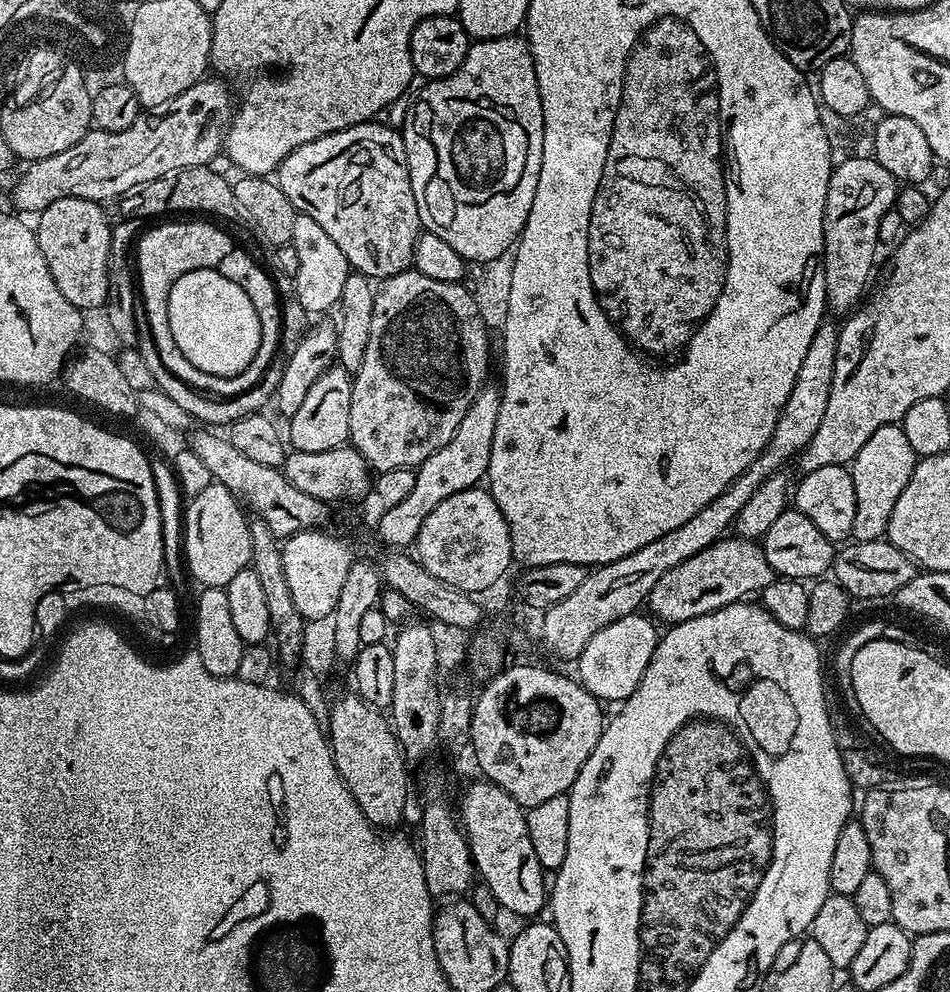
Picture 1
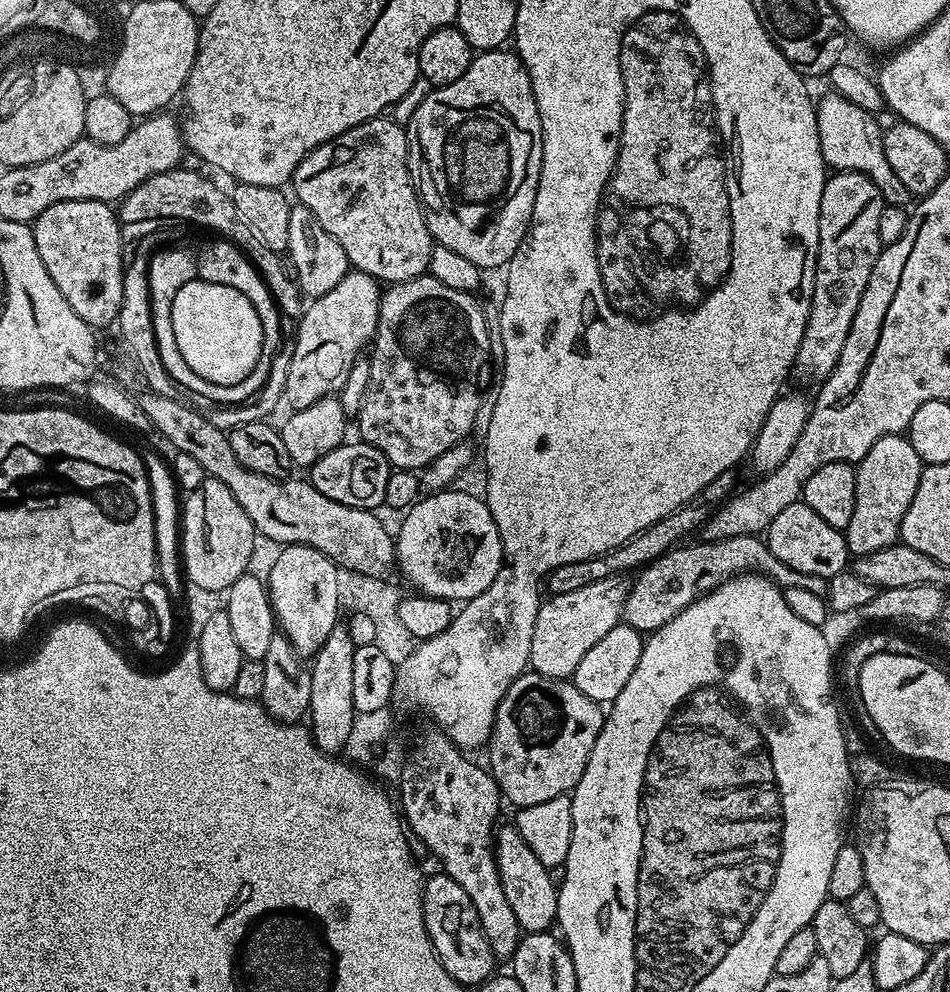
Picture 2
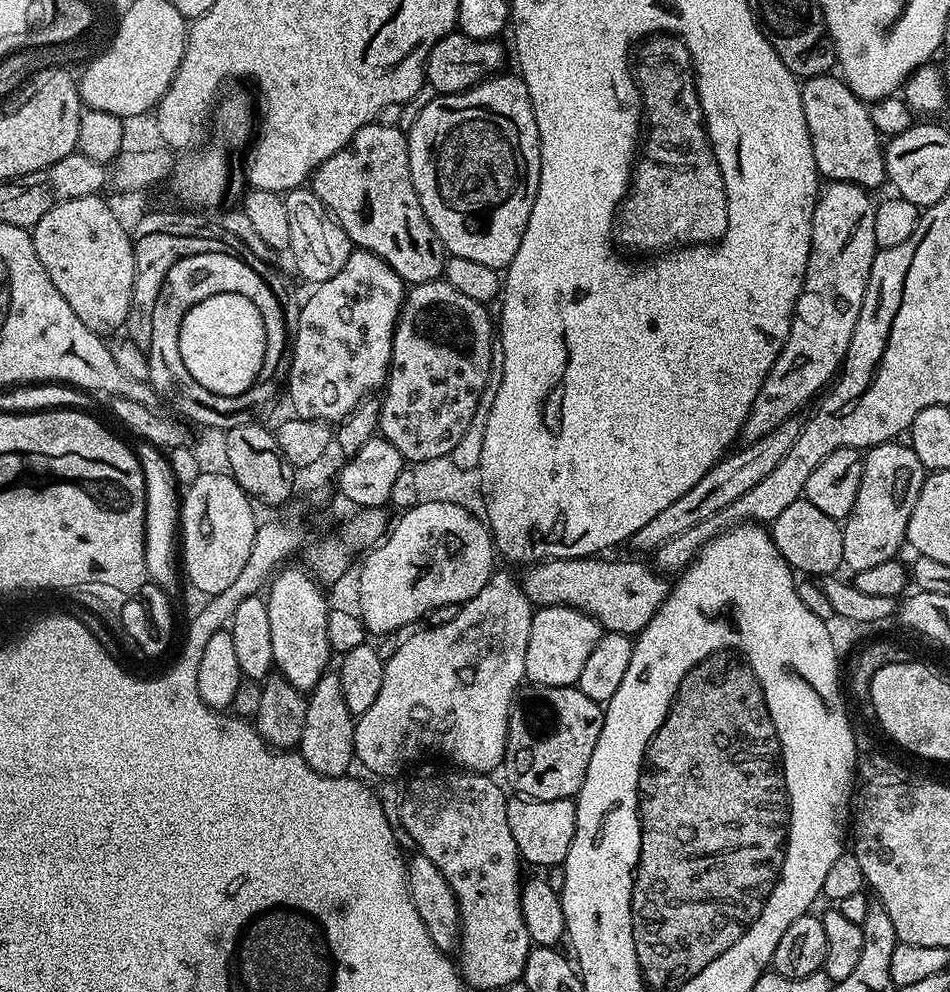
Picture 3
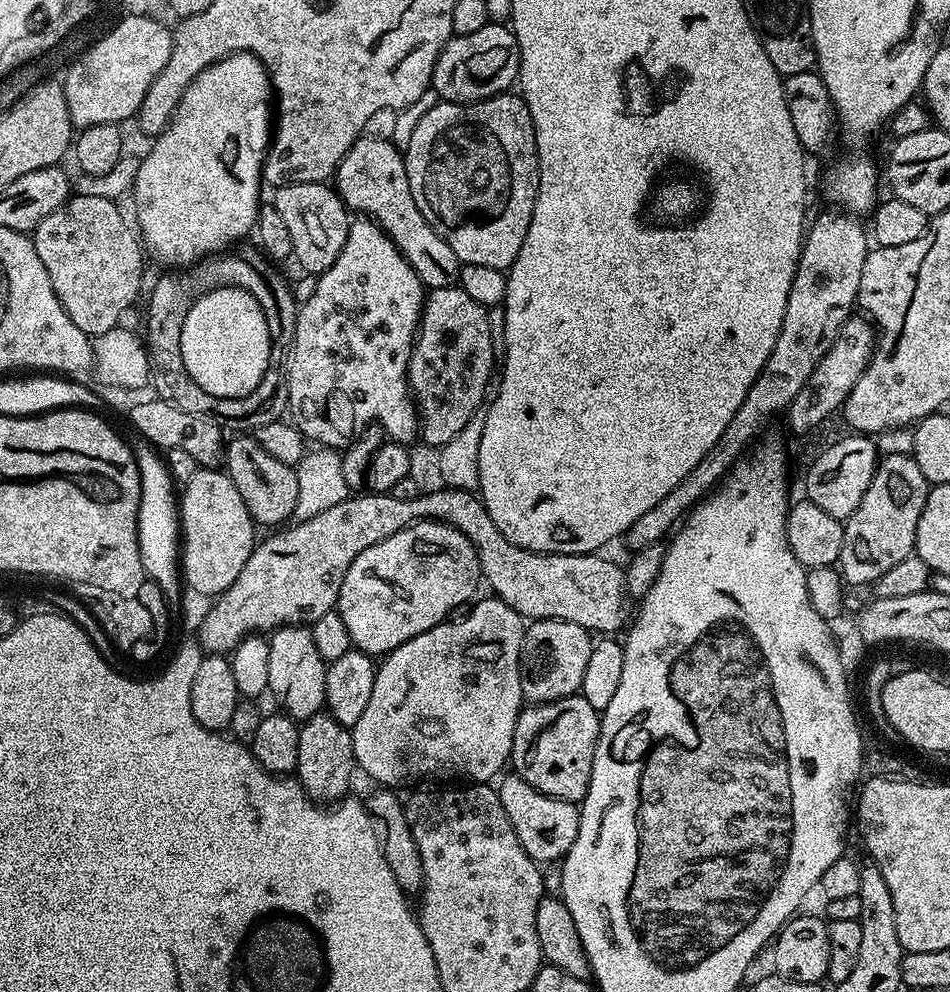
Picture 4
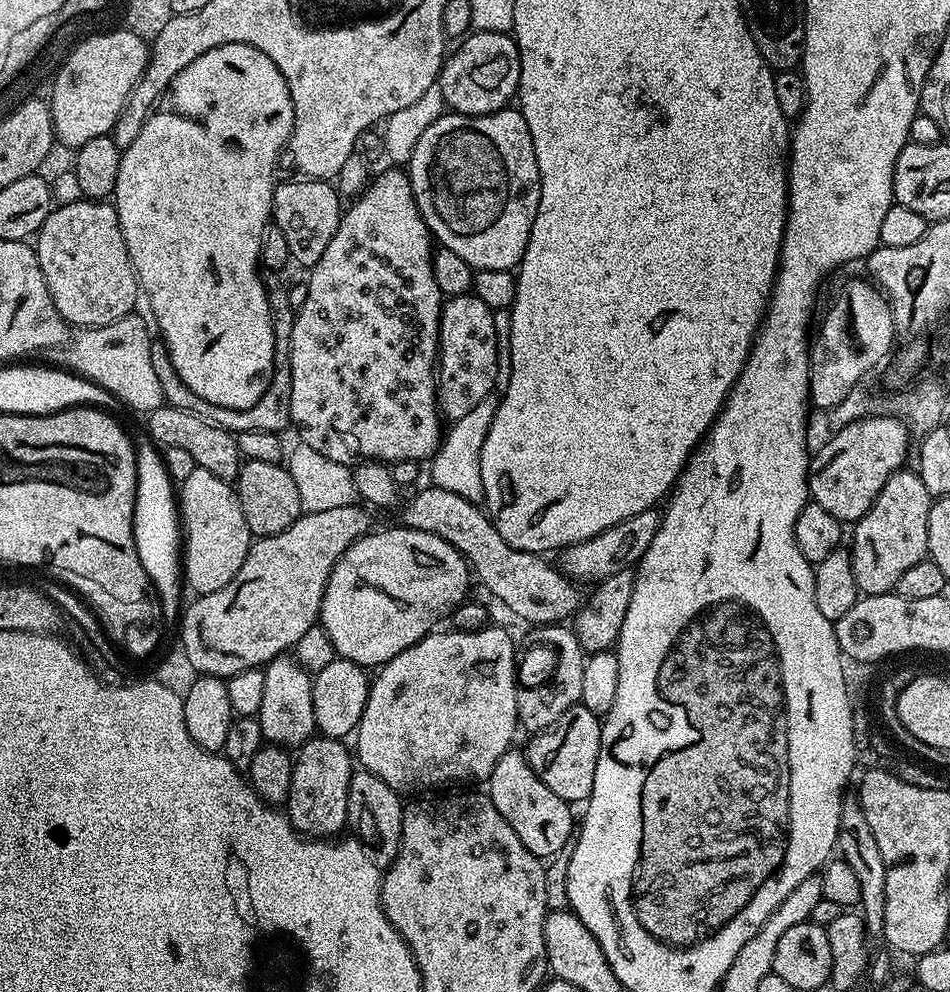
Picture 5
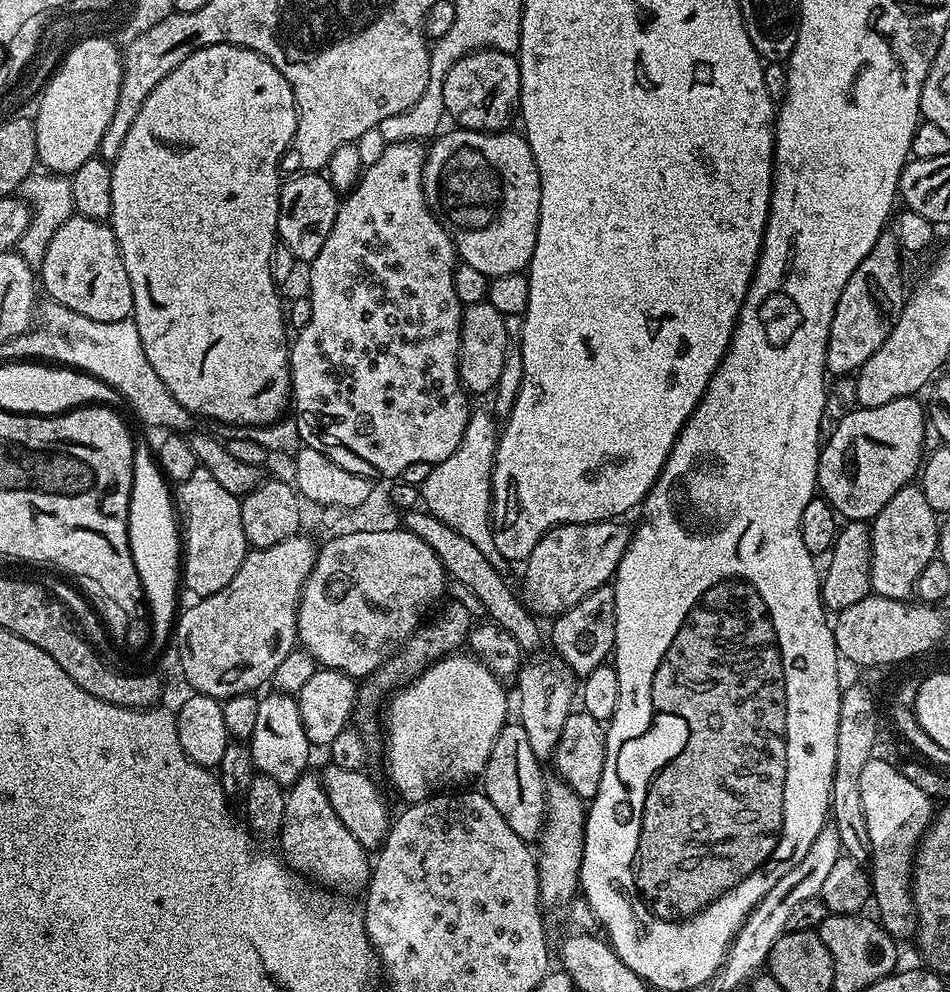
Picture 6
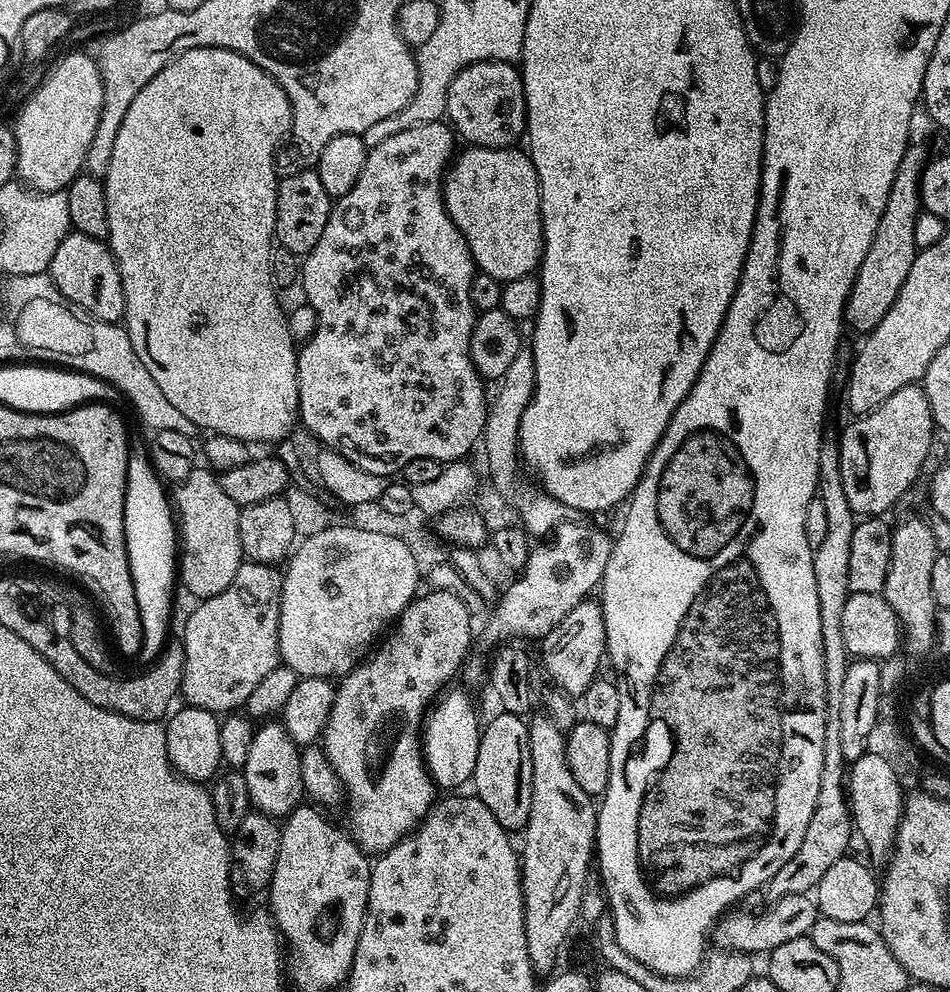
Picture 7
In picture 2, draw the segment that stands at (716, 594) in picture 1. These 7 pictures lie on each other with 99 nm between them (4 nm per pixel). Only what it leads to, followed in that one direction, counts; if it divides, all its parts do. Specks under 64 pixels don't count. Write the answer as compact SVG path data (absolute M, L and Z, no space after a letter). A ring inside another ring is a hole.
M738 535L714 541L702 540L699 543L669 549L635 575L624 603L623 623L639 630L641 634L651 634L666 622L672 621L698 597L724 584L729 577L750 573L760 573L774 581L782 590L801 587L802 590L811 590L813 594L822 597L828 595L829 580L818 574L804 574L802 571L793 570L786 563L778 561L767 543L757 535Z

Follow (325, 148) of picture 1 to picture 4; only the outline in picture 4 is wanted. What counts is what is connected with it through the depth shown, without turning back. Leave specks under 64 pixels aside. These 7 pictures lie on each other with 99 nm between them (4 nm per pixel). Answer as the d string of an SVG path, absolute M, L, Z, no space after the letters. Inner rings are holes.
M361 135L336 167L334 187L349 213L372 220L394 242L394 246L410 262L414 274L425 289L451 288L460 279L460 260L450 246L426 222L414 194L410 194L410 178L406 174L404 153L391 139Z

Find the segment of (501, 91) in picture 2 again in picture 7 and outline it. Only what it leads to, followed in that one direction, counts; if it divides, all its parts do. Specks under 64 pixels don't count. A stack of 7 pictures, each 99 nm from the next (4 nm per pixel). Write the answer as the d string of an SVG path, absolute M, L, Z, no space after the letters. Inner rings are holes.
M516 146L465 149L445 171L444 205L466 238L473 265L501 282L533 275L544 252L544 227L538 174L532 160L527 151Z

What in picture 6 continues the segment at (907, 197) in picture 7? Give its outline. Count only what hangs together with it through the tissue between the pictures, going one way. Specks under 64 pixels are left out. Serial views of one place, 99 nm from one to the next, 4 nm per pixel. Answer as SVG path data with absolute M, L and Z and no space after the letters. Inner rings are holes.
M885 230L878 242L874 242L870 254L858 262L858 270L850 274L850 282L846 282L846 290L842 290L842 298L838 298L838 306L830 322L826 368L831 375L832 372L836 376L859 372L862 365L880 349L882 342L886 342L906 299L900 256L902 249L895 231Z

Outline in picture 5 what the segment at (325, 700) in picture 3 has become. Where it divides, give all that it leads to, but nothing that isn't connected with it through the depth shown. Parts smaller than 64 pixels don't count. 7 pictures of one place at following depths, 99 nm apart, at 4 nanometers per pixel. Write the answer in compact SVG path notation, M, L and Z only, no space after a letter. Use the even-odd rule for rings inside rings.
M319 734L299 745L300 757L297 755L292 765L286 815L297 832L309 838L336 838L343 833L340 831L345 831L348 823L348 787L354 771L354 756L346 745L344 740L332 740Z

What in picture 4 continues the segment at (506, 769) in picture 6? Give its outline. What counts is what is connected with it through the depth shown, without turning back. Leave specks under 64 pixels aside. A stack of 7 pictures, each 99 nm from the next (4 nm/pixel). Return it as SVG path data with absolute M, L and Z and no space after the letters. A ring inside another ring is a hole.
M508 775L499 781L498 791L502 810L506 810L506 818L510 818L510 826L514 826L514 834L518 834L522 850L526 850L526 854L530 854L530 858L537 862L563 861L568 855L570 846L574 846L578 838L579 807L573 801L559 800L534 790L534 786L530 786L530 782L526 782L521 776Z

